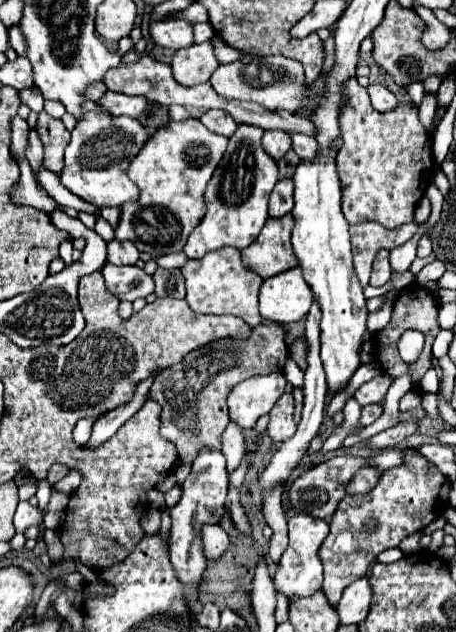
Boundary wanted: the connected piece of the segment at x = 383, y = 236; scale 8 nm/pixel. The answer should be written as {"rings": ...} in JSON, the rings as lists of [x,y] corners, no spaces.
{"rings":[[[359,223],[351,225],[351,243],[353,243],[353,263],[355,263],[355,273],[363,285],[369,281],[371,273],[371,263],[377,255],[379,249],[395,249],[403,243],[407,243],[415,233],[417,225],[415,223],[405,223],[399,229],[385,229],[383,225],[377,223]]]}

